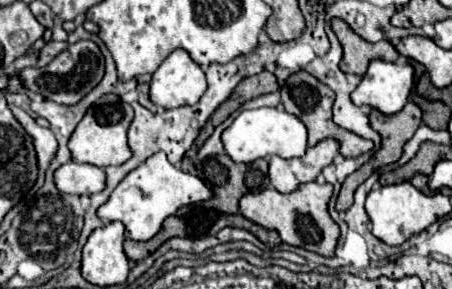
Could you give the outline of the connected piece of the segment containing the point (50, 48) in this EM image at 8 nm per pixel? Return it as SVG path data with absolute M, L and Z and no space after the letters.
M51 40L51 42L47 42L45 46L43 46L43 50L39 52L39 60L37 60L37 66L45 66L45 64L49 64L59 52L63 52L67 48L67 42L55 42L55 40Z

